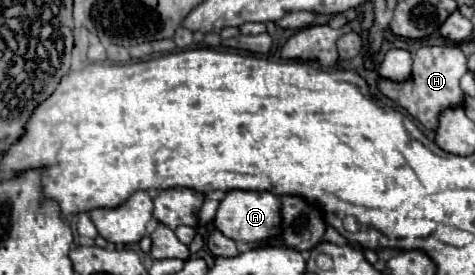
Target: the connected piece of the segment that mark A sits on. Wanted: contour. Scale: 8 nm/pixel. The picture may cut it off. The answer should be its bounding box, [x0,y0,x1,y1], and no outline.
[214,191,282,243]

